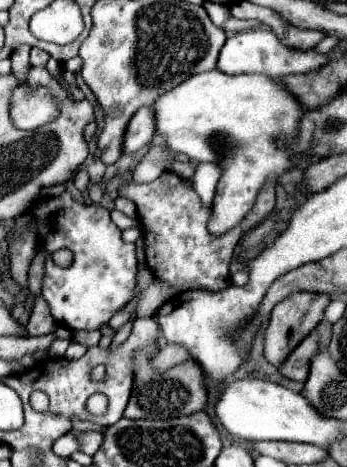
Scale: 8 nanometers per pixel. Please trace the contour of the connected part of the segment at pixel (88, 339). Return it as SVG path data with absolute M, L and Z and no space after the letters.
M96 328L96 330L84 330L84 332L74 332L74 336L72 336L74 342L80 342L80 344L84 344L88 348L96 346L100 342L100 338L102 338L100 328Z

